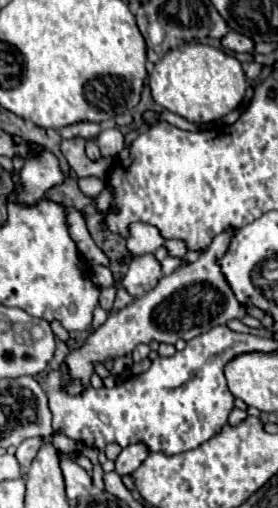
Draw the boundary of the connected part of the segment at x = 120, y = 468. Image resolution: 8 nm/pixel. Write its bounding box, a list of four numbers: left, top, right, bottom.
[114,444,148,476]

